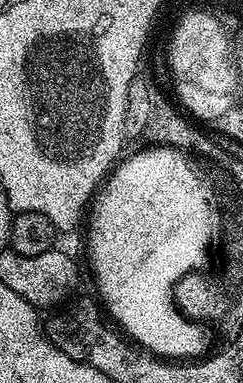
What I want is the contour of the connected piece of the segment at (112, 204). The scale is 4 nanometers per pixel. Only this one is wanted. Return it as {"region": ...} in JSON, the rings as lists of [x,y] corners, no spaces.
{"region":[[[151,146],[147,149],[148,152],[139,152],[127,161],[124,159],[108,175],[94,197],[90,213],[91,233],[87,236],[91,243],[91,264],[95,267],[99,292],[108,310],[115,315],[114,323],[132,341],[140,340],[135,342],[163,358],[199,358],[204,355],[203,340],[199,340],[195,328],[187,328],[187,324],[171,312],[171,304],[167,304],[167,284],[171,284],[179,272],[187,272],[191,264],[203,260],[203,248],[207,248],[207,236],[211,236],[211,220],[207,220],[208,200],[204,187],[188,171],[187,164],[173,155],[174,148]]]}

